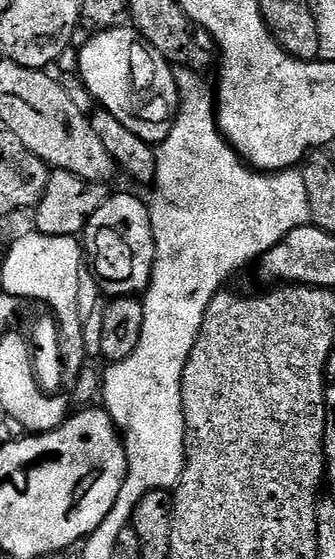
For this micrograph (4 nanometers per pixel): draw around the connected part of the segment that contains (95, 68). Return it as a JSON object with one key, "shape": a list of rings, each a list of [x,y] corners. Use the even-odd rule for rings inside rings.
{"shape":[[[131,25],[102,30],[89,38],[80,50],[80,78],[93,100],[122,120],[134,136],[153,144],[164,142],[180,108],[173,67]]]}

